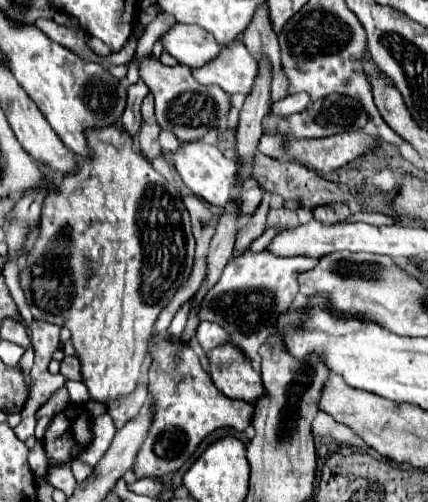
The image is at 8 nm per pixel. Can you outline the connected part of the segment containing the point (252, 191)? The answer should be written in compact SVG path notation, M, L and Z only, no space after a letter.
M250 186L242 192L240 198L240 206L238 206L238 216L252 216L254 210L258 208L260 200L262 200L262 188L260 186Z

